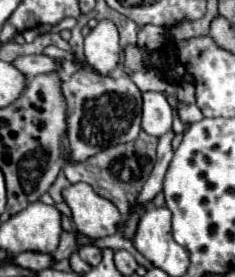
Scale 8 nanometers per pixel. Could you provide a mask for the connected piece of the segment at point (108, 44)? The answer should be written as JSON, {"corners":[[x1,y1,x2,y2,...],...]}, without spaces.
{"corners":[[100,20,92,32,84,38,84,56,94,72,108,76,118,68,120,60,118,30,110,20]]}

